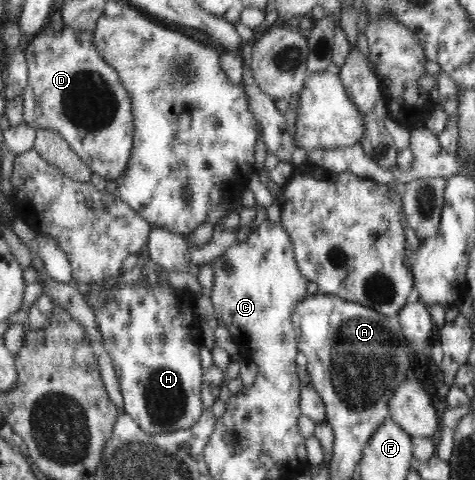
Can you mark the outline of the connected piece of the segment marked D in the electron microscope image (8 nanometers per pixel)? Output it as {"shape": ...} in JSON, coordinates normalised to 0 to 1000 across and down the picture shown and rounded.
{"shape":[[[101,44],[97,58],[88,58],[63,88],[53,88],[48,104],[53,106],[53,123],[57,125],[57,138],[61,140],[59,171],[55,173],[55,183],[51,183],[51,196],[44,200],[51,210],[48,254],[59,256],[82,273],[97,269],[122,273],[139,292],[139,300],[152,306],[152,313],[166,325],[171,335],[183,346],[189,346],[189,352],[198,360],[219,369],[223,375],[244,375],[253,371],[253,367],[265,358],[265,346],[278,338],[276,313],[282,283],[282,240],[276,204],[255,175],[248,150],[232,133],[225,133],[219,127],[219,121],[211,117],[211,108],[206,108],[202,92],[198,90],[196,67],[171,67],[168,60],[156,60],[135,52],[135,58],[120,71],[118,63],[109,58],[109,44]]]}

